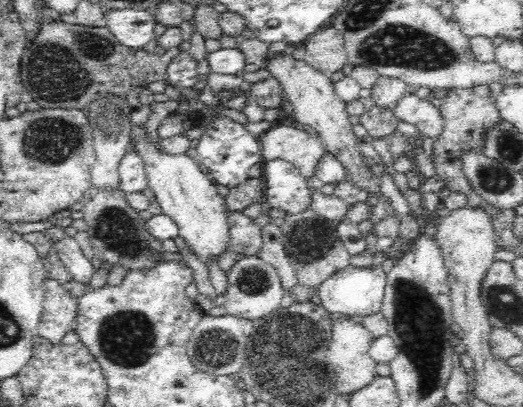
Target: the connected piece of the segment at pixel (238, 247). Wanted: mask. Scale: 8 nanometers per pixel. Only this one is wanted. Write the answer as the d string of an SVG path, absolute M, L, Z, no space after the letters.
M238 210L228 211L227 220L229 221L229 249L238 253L240 257L257 255L263 243L261 228L251 217L246 217Z

